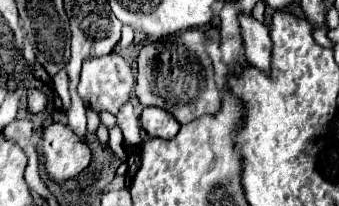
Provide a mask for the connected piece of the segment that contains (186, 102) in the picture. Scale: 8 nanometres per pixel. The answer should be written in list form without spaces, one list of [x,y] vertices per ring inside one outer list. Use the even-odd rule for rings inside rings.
[[[188,29],[166,39],[146,43],[136,57],[136,87],[134,93],[142,107],[160,107],[174,115],[178,123],[190,123],[202,115],[216,115],[220,111],[220,93],[214,81],[214,69],[204,51],[204,33]]]

